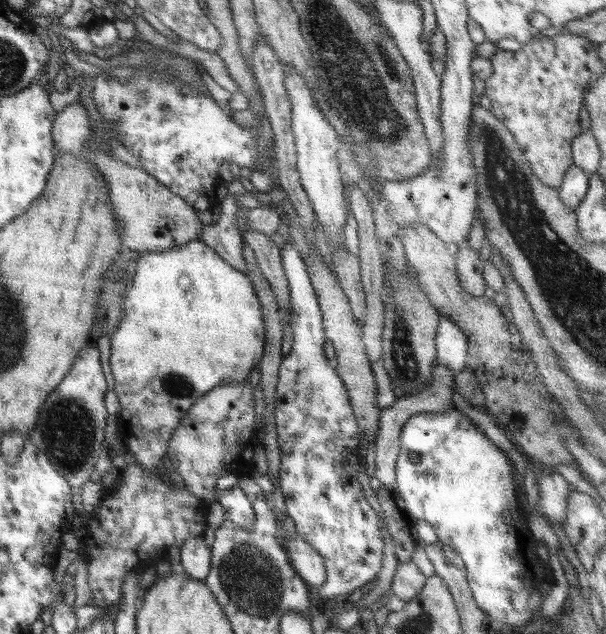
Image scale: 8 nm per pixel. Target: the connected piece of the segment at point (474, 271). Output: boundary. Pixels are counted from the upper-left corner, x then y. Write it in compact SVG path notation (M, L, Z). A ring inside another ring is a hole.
M466 242L459 245L453 252L460 287L474 297L484 295L487 285L482 272L487 261L482 259L480 251L472 249Z

